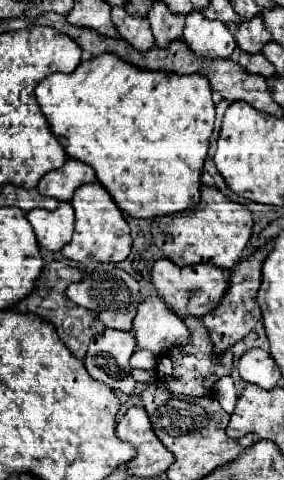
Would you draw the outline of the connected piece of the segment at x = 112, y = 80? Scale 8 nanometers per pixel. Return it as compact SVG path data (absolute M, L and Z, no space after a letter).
M99 54L97 58L89 58L89 60L81 62L69 74L55 72L53 76L47 76L41 84L37 84L35 98L37 98L43 114L47 116L53 134L63 144L67 156L89 164L95 170L97 180L109 190L109 194L113 196L113 200L125 214L135 216L135 218L155 218L161 214L189 210L199 204L199 200L201 200L199 176L203 172L203 162L205 162L205 156L209 150L209 136L213 132L213 122L215 122L215 104L211 100L211 90L209 90L207 78L201 78L199 74L191 74L191 76L189 74L147 74L147 70L137 70L137 66L125 66L125 62L121 62L121 58L117 58L115 54Z

